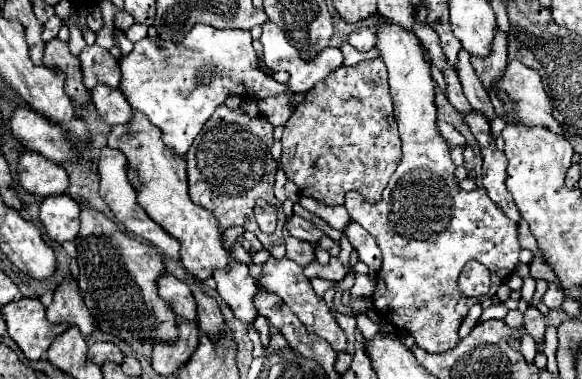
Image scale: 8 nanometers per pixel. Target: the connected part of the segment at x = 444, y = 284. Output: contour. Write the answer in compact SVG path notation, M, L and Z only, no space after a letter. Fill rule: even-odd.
M386 22L388 26L380 28L378 44L380 56L388 68L388 82L390 82L390 96L394 102L394 120L398 122L400 142L402 142L402 160L392 174L388 186L384 188L382 200L378 204L368 202L360 192L350 192L346 196L346 210L354 222L366 228L378 242L382 250L382 270L376 274L376 290L372 296L374 308L386 322L394 324L396 328L408 330L416 344L424 348L428 354L450 350L450 346L458 344L458 328L462 318L468 314L470 306L476 302L484 302L492 298L496 288L502 284L504 276L512 274L518 264L518 232L516 224L510 222L502 210L488 198L484 188L476 188L472 192L464 192L458 186L454 176L454 164L450 158L450 148L444 138L436 132L436 104L434 104L434 82L430 76L430 66L424 60L420 40L406 32L402 26L394 22ZM470 260L482 262L492 274L492 288L486 296L470 300L460 294L458 290L458 276L465 264Z

